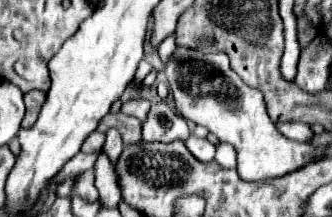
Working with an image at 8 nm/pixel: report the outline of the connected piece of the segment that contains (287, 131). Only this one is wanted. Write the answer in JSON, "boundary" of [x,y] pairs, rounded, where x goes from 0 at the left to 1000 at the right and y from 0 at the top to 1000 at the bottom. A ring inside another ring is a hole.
{"boundary":[[[837,567],[837,594],[880,650],[934,650],[946,631],[934,576],[916,567]]]}

